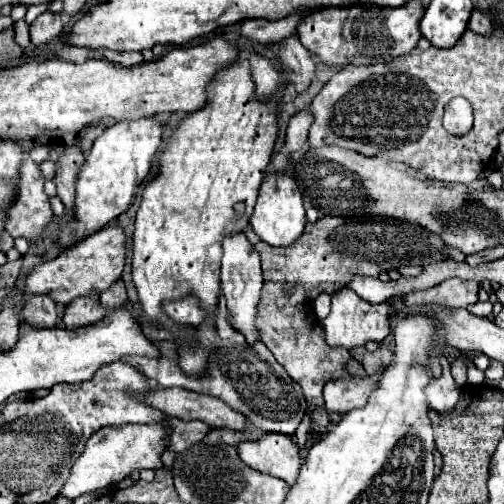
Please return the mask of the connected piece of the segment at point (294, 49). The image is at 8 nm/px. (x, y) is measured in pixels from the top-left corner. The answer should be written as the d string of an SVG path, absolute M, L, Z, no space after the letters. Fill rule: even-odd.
M294 36L284 38L278 44L278 58L292 68L294 74L294 88L296 92L304 92L310 86L314 76L314 60L306 48L302 48L300 40Z

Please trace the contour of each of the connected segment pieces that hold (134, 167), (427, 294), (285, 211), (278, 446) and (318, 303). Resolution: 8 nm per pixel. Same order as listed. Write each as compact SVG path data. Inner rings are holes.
M142 116L136 120L116 122L96 138L94 146L86 154L86 164L82 166L76 182L76 222L66 224L58 236L58 242L62 246L72 246L96 230L102 230L106 224L130 208L136 190L152 170L154 156L162 144L164 128L166 124L156 116Z
M448 278L442 284L436 284L428 290L414 290L400 296L402 304L412 306L442 306L442 308L466 308L468 304L478 302L478 282Z
M268 174L264 178L254 214L250 216L250 226L260 240L270 246L292 246L304 234L306 214L302 206L302 194L288 174Z
M266 434L254 442L238 444L238 456L250 468L286 480L290 486L298 480L302 468L300 448L284 434Z
M320 294L316 300L314 300L314 312L318 318L326 316L330 312L330 294Z

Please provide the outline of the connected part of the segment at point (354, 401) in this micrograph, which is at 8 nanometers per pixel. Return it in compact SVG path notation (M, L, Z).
M378 374L366 378L354 376L354 380L330 380L330 384L324 386L324 408L338 414L362 408L374 384L378 384Z

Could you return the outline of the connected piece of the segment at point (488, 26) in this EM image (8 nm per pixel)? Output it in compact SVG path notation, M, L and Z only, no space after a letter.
M474 10L472 16L470 16L470 22L468 22L468 28L476 34L482 34L482 36L488 36L490 32L494 32L494 26L492 26L492 20L488 16L484 16L480 10Z

